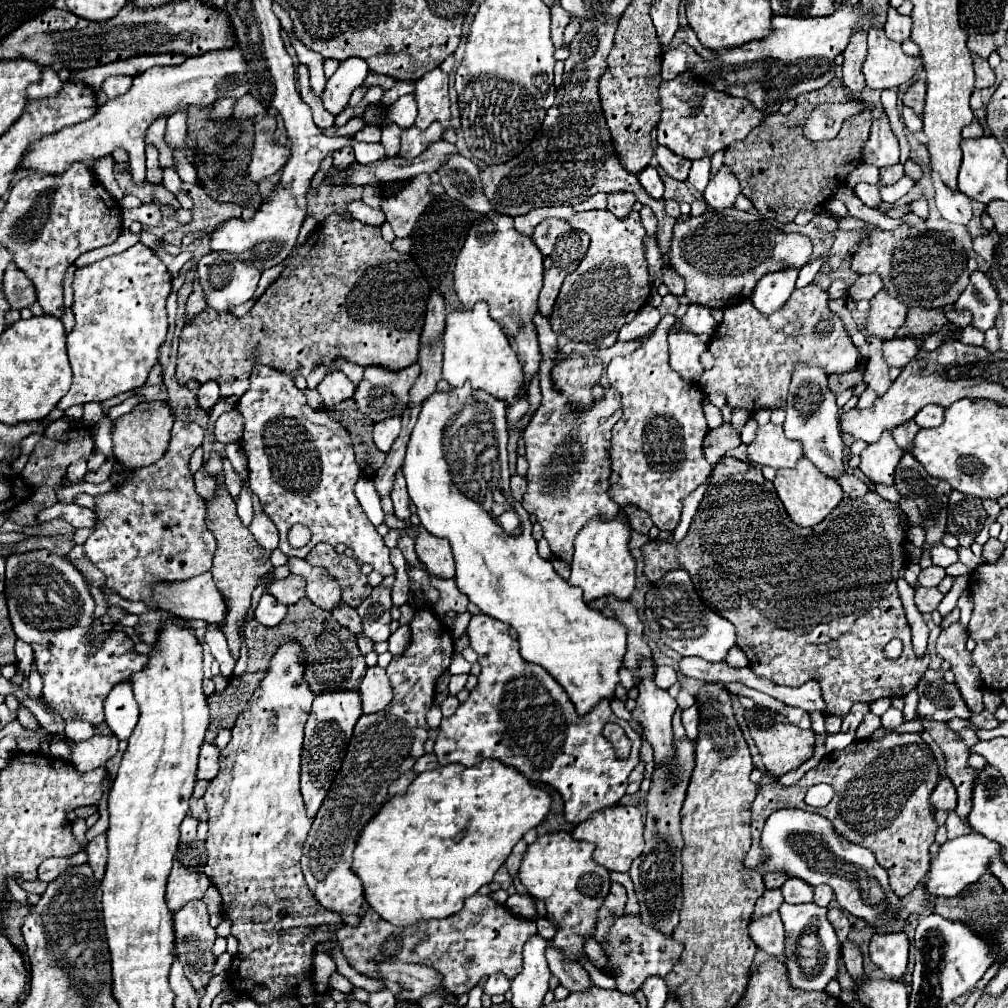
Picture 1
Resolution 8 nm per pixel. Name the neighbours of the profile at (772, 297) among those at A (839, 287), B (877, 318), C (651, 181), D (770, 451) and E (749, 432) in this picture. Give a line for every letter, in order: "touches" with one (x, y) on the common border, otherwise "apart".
A: apart
B: apart
C: apart
D: apart
E: apart

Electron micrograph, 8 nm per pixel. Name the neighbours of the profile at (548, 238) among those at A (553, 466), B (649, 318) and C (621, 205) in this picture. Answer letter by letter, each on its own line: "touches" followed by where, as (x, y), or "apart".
A: touches (543, 315)
B: apart
C: apart

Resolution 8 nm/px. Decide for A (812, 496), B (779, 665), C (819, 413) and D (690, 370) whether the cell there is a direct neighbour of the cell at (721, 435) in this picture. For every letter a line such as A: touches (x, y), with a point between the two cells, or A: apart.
A: apart
B: touches (720, 460)
C: apart
D: apart

